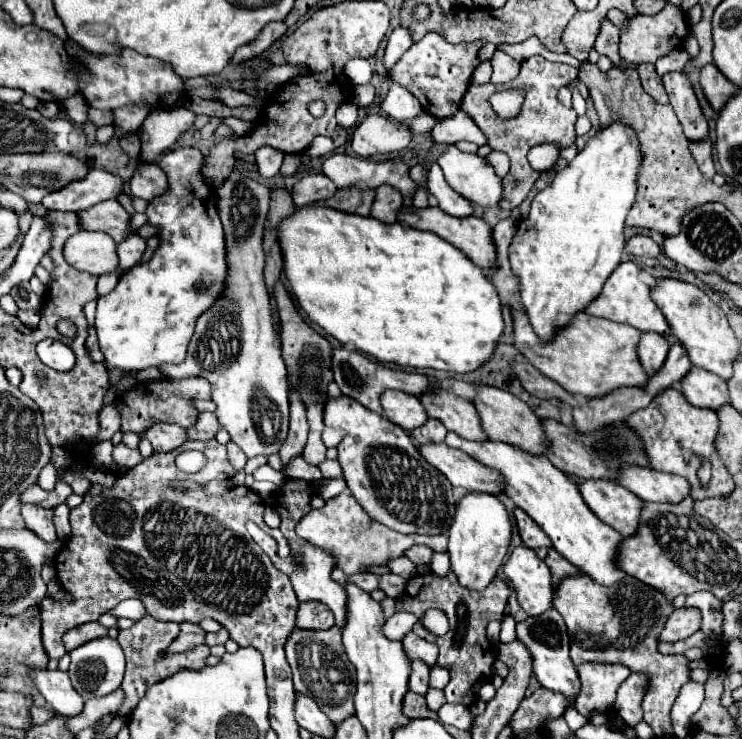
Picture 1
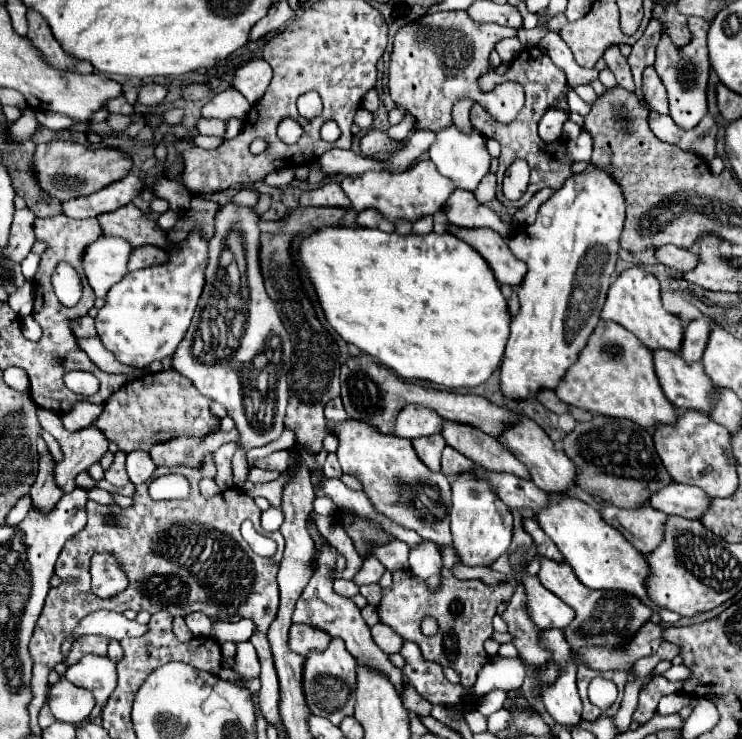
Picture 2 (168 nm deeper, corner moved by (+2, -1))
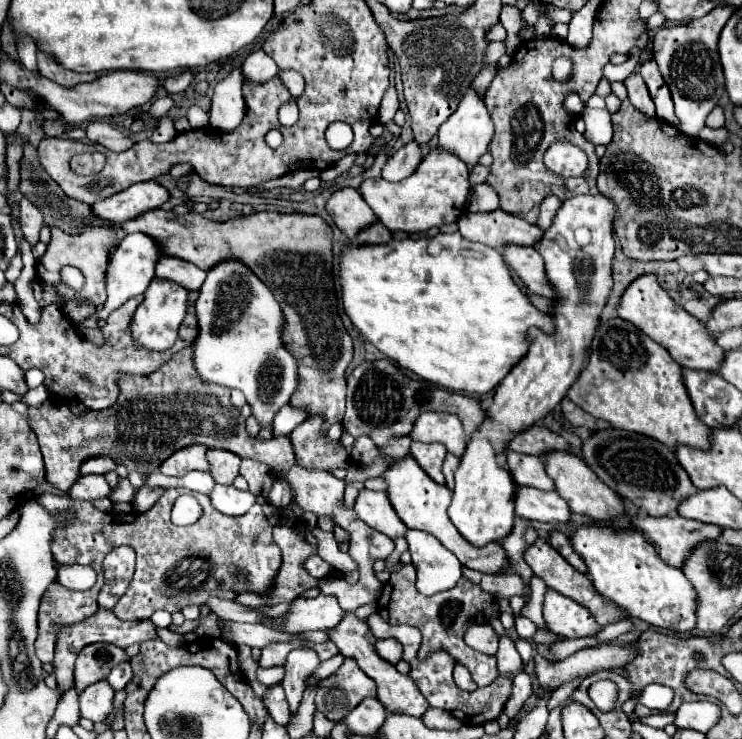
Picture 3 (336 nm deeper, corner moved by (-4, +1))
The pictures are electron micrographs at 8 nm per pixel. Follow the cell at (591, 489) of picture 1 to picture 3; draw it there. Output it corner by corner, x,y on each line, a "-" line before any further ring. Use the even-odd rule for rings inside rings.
639,515
633,519
633,525
655,545
661,559
677,569
683,569
687,557
697,545
705,541
717,541
723,533
723,529
715,525
683,519
679,515
661,519

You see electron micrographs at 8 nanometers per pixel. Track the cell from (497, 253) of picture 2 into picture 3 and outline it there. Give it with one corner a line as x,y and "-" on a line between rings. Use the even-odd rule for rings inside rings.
507,245
507,249
503,249
503,259
509,265
509,269
513,269
521,277
521,281
527,285
527,289
531,293
543,295
547,299
557,297
555,289
547,281
545,261
535,249
519,247
519,245

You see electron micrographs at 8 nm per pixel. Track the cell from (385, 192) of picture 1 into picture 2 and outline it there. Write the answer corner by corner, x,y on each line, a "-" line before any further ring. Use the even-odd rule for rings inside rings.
365,209
357,215
357,225
359,227
375,227
375,229
383,229
383,231
395,231
395,225
391,221
387,221
379,211
375,209

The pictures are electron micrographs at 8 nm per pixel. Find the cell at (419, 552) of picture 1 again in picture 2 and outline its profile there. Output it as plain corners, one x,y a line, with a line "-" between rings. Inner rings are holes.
393,541
387,545
375,547
372,556
379,559
383,566
391,572
409,567
409,545
403,541

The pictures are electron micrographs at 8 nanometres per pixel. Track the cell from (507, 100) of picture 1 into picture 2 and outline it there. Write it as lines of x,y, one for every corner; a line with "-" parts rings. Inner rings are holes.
443,11
435,15
421,17
415,23
409,23
399,29
393,43
393,53
389,61
389,93
391,99
403,107
407,113
411,113
417,119
417,129
431,129
441,131
451,123
451,109
455,101
459,99
473,99
481,104
489,114
499,123
511,123
515,121
515,115
521,111
525,103
525,93
519,83
513,85
499,85
490,92
482,92
477,89
479,75
489,71
489,53
493,51
495,43
505,37
515,37
517,31
493,23
475,23
469,19
465,11

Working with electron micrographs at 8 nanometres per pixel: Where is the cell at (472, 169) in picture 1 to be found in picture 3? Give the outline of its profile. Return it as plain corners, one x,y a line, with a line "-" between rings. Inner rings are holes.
469,87
465,97
461,99
457,111
439,127
439,147
451,149
455,155
461,157
461,161
465,161
469,165
477,165
477,159
487,151
491,137
493,137
493,121
485,107
483,93

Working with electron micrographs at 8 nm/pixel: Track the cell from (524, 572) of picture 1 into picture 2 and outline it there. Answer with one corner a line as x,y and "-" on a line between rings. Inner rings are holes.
525,573
521,583
527,593
527,613
537,627
563,629
571,623
571,619
575,617
575,611
569,605
565,605
557,595
547,591
541,585
537,575

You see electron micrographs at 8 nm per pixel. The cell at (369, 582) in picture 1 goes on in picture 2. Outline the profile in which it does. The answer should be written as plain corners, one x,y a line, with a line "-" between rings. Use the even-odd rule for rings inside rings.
335,579
333,589
343,597
355,597
359,593
359,585
351,579

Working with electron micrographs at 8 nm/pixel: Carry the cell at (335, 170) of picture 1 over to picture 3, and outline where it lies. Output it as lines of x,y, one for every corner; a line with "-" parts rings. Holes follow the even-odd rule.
435,147
421,159
415,173
407,179
399,183
387,183
385,179
367,179
361,185
361,195
389,231
419,233
431,227
453,223
461,217
471,189
467,177
469,169
455,153

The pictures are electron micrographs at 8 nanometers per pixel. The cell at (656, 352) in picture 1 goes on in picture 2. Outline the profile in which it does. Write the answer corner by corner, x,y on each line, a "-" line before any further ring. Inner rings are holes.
667,349
653,351
655,373
665,397
677,409
697,409
709,413
709,387
715,387
701,363
685,363
677,353

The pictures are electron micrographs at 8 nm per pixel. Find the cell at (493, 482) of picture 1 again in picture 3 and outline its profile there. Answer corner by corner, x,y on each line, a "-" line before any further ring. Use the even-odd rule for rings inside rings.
517,487
515,513
529,521
543,521
553,525
567,525
571,521
571,509
559,493
543,493
537,489

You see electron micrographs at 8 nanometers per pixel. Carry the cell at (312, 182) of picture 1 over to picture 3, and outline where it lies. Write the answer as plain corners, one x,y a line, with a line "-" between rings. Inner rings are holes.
341,189
331,195
327,201
327,211
333,217
335,225
349,237
353,239
359,229
363,231
365,227
373,225
377,221
375,213
371,207
363,201
357,189

